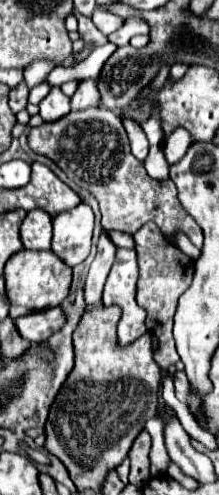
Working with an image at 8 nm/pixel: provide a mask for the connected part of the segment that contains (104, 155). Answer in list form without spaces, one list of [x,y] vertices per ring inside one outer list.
[[[105,107],[71,111],[55,123],[33,127],[29,133],[29,147],[55,163],[65,161],[65,165],[59,165],[59,169],[97,199],[103,215],[103,229],[115,229],[133,235],[147,221],[155,221],[161,227],[163,235],[167,235],[171,227],[183,227],[193,245],[201,249],[203,231],[195,223],[195,219],[191,219],[191,215],[181,207],[175,183],[171,179],[155,181],[147,175],[143,163],[131,153],[129,137],[117,111]]]

